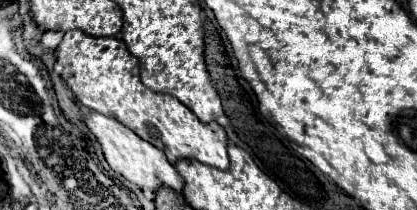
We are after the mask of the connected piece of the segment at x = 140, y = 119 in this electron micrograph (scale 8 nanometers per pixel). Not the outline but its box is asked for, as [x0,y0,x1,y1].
[56,30,228,170]

